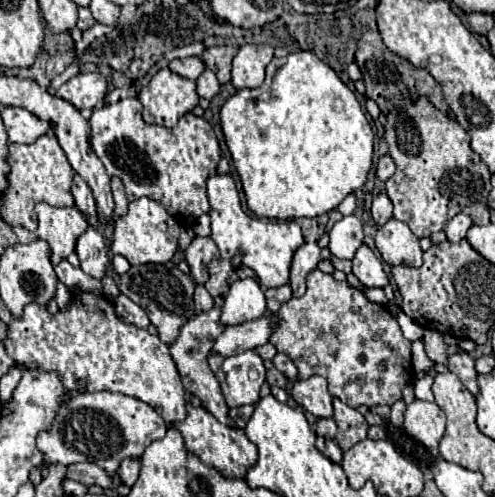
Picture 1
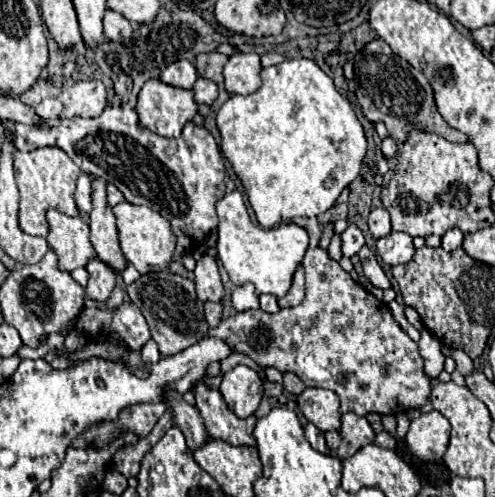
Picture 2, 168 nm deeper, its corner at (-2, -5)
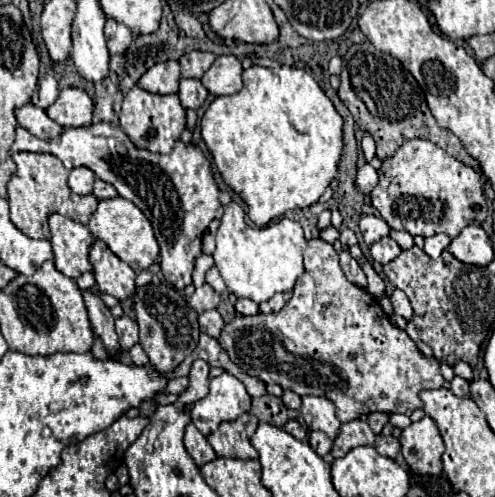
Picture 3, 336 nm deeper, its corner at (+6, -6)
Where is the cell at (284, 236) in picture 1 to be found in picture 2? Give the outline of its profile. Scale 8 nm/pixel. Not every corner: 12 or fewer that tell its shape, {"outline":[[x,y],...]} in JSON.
{"outline":[[244,197],[218,203],[218,257],[234,285],[284,297],[308,249],[296,223],[262,229]]}

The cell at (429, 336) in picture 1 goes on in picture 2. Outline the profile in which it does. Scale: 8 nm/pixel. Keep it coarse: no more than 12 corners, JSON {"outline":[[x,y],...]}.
{"outline":[[442,345],[442,355],[452,357],[456,371],[474,371],[472,359],[464,351]]}

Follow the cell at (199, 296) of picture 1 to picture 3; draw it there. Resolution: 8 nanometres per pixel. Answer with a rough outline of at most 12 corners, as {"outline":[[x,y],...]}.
{"outline":[[218,310],[198,316],[200,332],[218,338],[224,320]]}

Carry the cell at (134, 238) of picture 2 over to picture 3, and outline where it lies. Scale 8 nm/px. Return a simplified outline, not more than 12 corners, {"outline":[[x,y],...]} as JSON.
{"outline":[[122,196],[86,226],[134,272],[160,254],[150,220]]}

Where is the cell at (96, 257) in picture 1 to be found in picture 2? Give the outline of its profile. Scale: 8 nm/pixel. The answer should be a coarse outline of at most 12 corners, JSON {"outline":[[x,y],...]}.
{"outline":[[98,257],[88,261],[88,297],[106,301],[116,273]]}

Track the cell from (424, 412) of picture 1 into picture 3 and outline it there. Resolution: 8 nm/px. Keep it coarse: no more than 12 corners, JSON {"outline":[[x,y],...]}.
{"outline":[[432,418],[402,430],[402,456],[420,476],[442,472],[444,442]]}

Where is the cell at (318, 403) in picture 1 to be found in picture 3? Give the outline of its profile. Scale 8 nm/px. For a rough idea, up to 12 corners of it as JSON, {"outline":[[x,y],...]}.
{"outline":[[304,396],[300,416],[308,430],[336,438],[336,406]]}

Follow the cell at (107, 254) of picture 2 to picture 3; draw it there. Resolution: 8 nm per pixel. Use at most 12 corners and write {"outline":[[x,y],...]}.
{"outline":[[102,240],[90,250],[100,292],[136,296],[136,272]]}

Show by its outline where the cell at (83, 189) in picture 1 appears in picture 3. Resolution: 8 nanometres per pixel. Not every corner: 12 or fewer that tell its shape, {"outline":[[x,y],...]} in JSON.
{"outline":[[72,168],[68,186],[90,194],[96,176],[90,168]]}

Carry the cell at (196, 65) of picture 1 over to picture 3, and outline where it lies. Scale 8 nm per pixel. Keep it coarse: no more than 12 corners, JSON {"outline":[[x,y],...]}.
{"outline":[[154,64],[140,80],[142,90],[176,94],[180,64]]}

